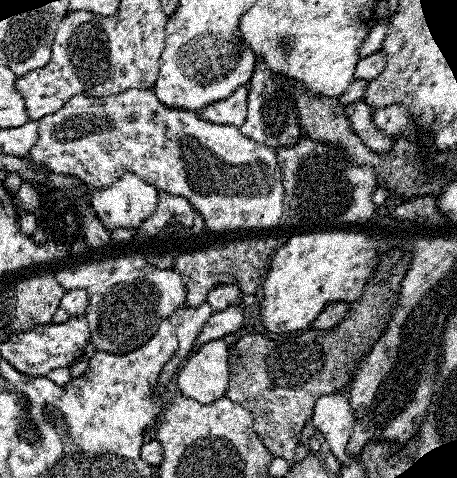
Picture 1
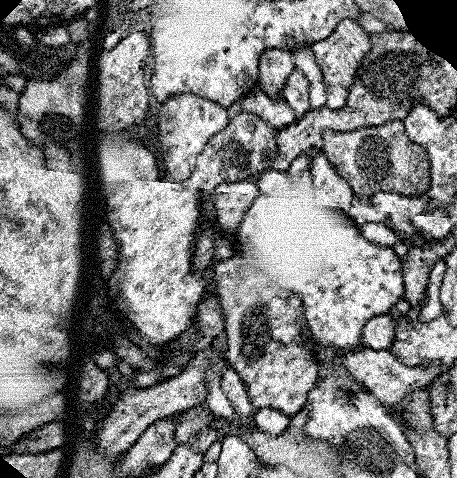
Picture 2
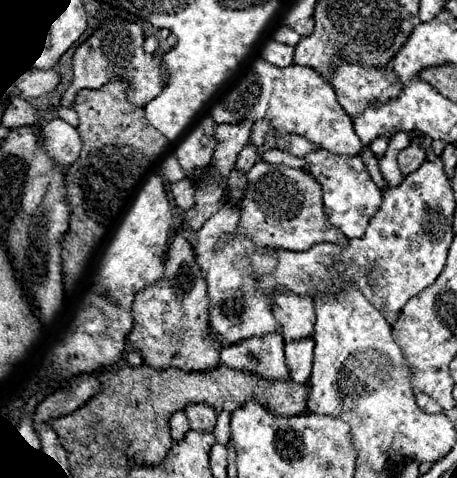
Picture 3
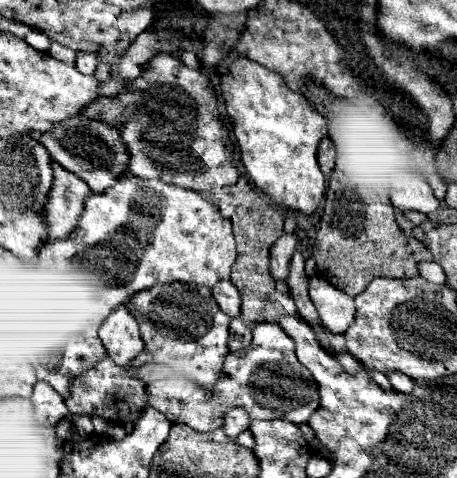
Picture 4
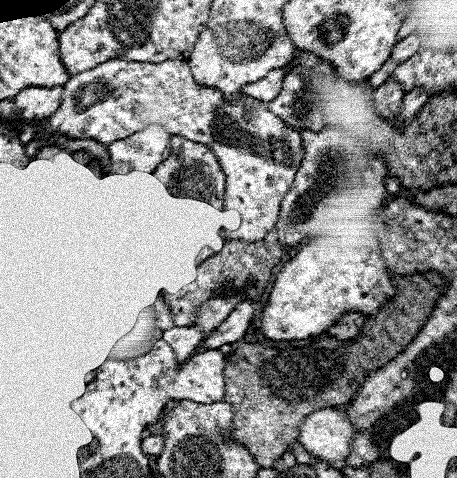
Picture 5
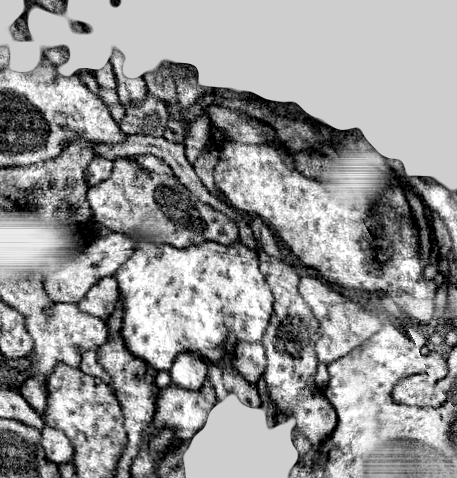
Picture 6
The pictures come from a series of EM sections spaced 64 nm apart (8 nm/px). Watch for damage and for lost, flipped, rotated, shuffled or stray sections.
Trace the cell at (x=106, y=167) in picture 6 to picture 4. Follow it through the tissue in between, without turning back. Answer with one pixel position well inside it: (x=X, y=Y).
(x=65, y=205)

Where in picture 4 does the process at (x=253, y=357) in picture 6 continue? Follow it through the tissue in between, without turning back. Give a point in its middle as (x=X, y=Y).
(x=226, y=294)

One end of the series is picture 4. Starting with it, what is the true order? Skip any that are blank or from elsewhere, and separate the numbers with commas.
4, 1, 5, 3, 2, 6

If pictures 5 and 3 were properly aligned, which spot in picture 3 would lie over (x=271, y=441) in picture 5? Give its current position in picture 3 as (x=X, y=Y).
(x=89, y=112)

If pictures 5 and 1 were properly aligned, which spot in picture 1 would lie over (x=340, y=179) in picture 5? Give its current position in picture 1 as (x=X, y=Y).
(x=326, y=199)

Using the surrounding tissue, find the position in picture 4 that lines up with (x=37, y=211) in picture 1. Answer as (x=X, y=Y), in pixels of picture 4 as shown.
(x=112, y=416)

